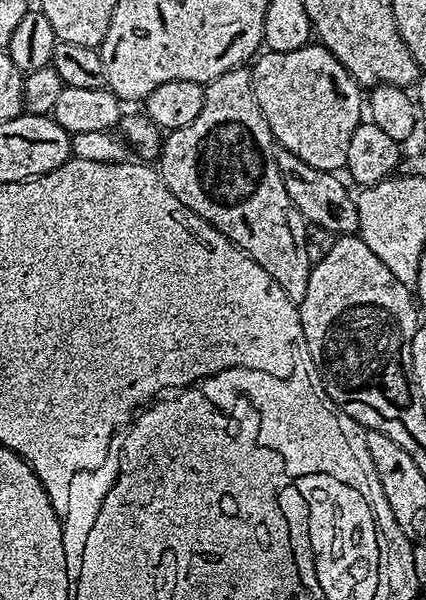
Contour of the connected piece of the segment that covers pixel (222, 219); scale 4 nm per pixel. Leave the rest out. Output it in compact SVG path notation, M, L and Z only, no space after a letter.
M245 67L232 69L223 75L219 75L214 81L208 82L204 86L204 90L205 102L197 118L192 123L187 123L187 127L179 127L172 130L164 138L159 158L159 172L163 183L169 188L171 195L175 195L175 199L179 199L179 203L183 203L191 211L195 211L195 215L199 215L204 221L211 223L228 241L232 241L247 256L255 259L255 263L259 263L259 267L263 267L263 271L267 271L267 275L271 275L271 279L275 279L275 283L279 283L279 287L283 287L286 295L294 303L299 303L303 299L303 295L307 295L307 279L309 278L309 270L311 268L311 263L307 259L307 247L305 246L307 222L295 207L295 203L291 203L291 195L287 195L287 187L283 187L283 175L281 174L281 168L277 165L277 158L275 156L273 132L263 115L263 111L259 107L259 99L253 90L253 74Z

